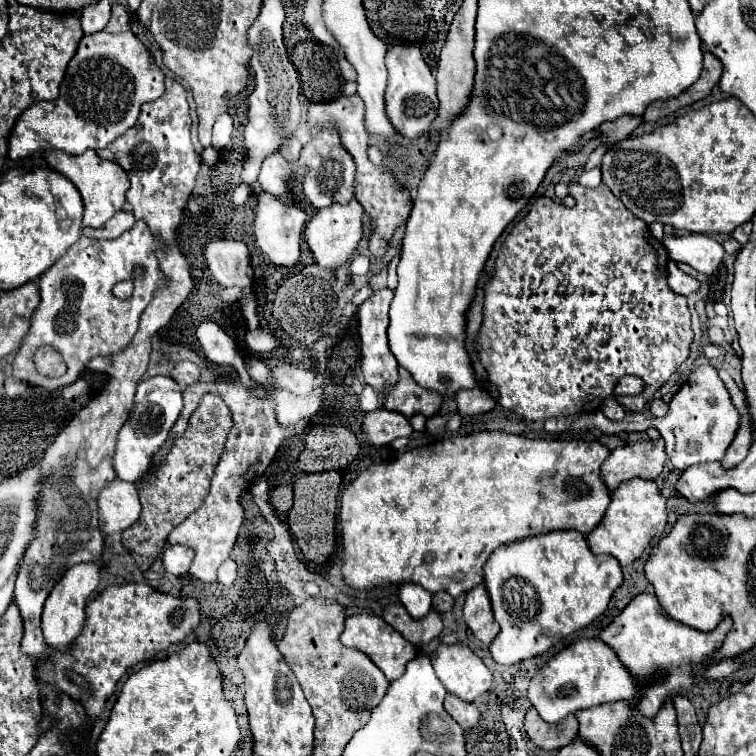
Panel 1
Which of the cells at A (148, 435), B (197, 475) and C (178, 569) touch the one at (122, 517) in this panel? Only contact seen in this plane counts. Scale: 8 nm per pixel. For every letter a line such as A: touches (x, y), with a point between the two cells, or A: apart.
A: touches (125, 480)
B: touches (141, 507)
C: apart

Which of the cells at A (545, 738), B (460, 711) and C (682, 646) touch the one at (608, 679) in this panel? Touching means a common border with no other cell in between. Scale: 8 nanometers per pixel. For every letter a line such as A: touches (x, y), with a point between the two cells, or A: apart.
A: touches (546, 720)
B: apart
C: touches (623, 664)

